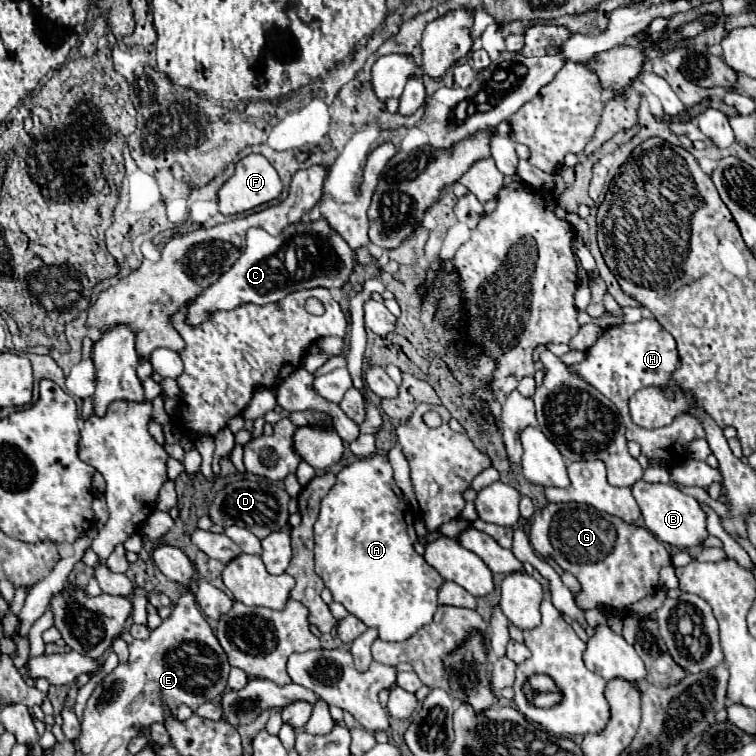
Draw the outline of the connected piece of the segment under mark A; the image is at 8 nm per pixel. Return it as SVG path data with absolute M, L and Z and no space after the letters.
M376 453L366 459L358 459L338 473L334 487L322 499L320 515L314 523L316 573L332 591L334 601L342 603L348 613L356 615L364 625L376 627L384 641L404 641L422 625L430 623L438 607L436 593L444 581L440 573L416 553L408 531L408 523L414 521L414 517L394 487L394 473L386 455Z

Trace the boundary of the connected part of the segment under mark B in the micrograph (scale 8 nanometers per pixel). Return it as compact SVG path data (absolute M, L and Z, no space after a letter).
M638 481L630 489L642 509L644 525L648 527L650 533L654 533L656 539L660 539L668 545L674 545L678 549L688 549L688 547L700 545L700 541L708 537L706 515L694 497L684 495L682 491L678 491L672 485L654 485L654 483L646 483L646 481Z

